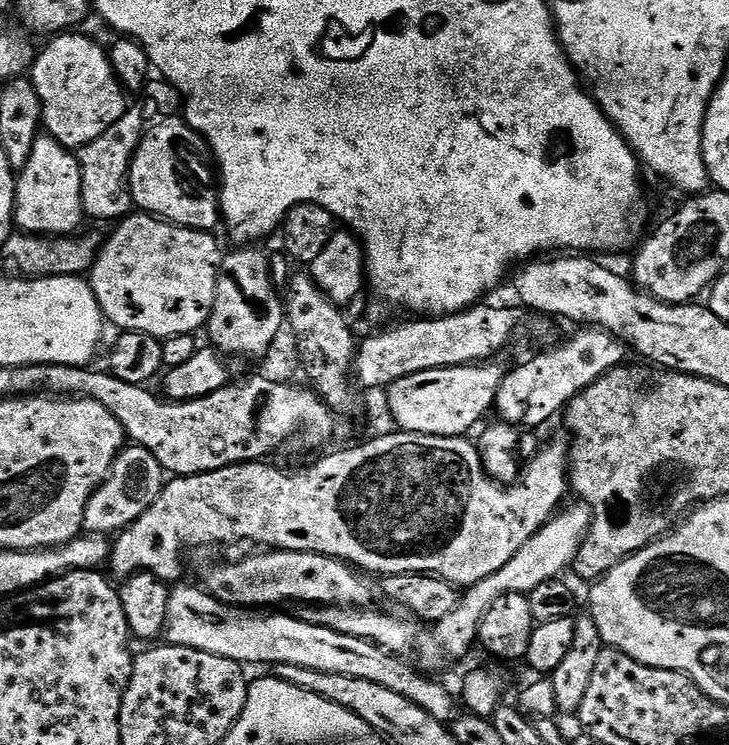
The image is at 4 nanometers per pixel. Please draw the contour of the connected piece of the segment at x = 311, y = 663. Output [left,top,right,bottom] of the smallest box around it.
[166,587,458,725]

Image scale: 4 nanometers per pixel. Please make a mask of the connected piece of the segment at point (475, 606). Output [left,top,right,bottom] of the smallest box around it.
[434,502,592,660]

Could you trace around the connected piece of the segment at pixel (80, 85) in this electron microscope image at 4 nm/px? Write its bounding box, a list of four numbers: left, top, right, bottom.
[30,30,130,150]

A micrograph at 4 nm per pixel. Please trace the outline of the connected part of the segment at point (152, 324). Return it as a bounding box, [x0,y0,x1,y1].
[90,214,222,338]

